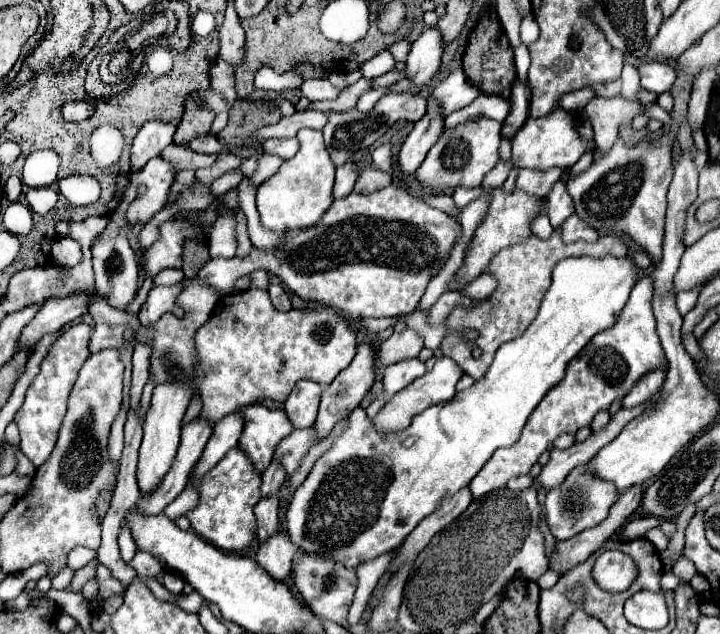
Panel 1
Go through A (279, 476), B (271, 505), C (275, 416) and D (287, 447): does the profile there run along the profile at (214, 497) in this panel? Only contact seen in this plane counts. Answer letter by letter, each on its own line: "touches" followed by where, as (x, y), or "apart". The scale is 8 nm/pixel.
A: touches (261, 485)
B: touches (255, 516)
C: touches (249, 459)
D: apart

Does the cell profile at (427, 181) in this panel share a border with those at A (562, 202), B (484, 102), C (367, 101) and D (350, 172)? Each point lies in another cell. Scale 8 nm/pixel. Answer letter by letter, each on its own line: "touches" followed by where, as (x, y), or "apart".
A: apart
B: touches (474, 120)
C: apart
D: apart

